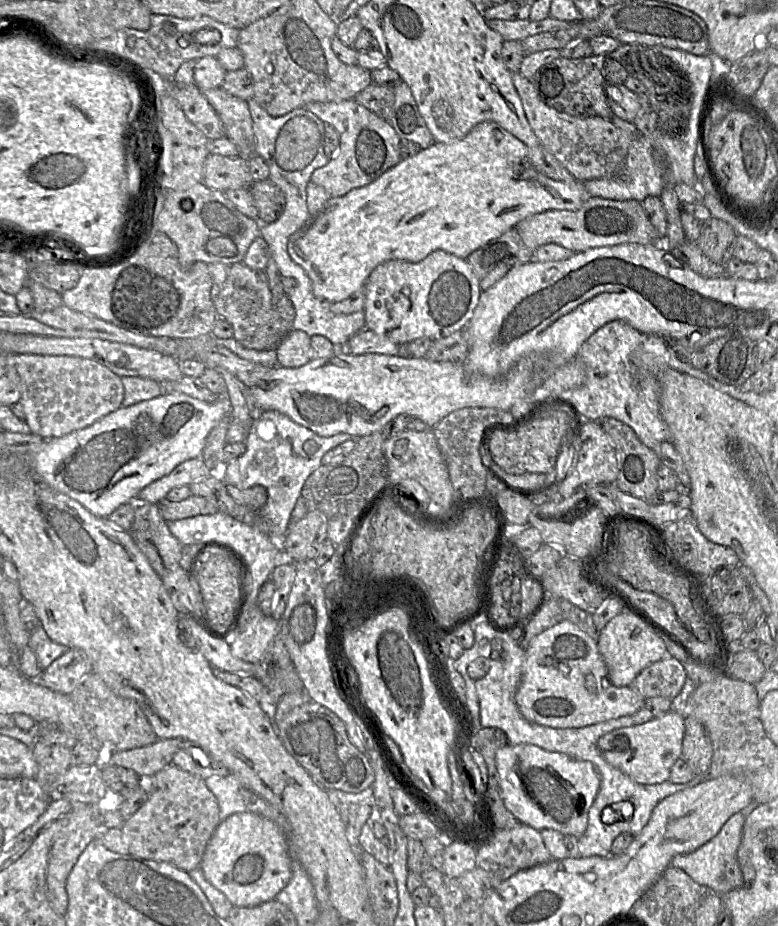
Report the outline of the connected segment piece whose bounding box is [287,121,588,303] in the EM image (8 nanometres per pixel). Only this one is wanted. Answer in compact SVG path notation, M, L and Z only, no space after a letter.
M484 121L473 127L460 141L454 143L434 142L430 147L422 149L416 155L400 160L398 164L385 171L370 184L353 189L343 196L328 199L315 214L309 215L300 229L289 237L287 251L293 262L299 265L310 279L313 294L330 303L336 303L345 300L358 290L364 288L370 273L381 263L389 260L417 263L435 250L443 250L459 258L466 259L472 252L489 241L514 229L526 217L548 210L576 211L581 208L587 198L588 195L583 182L576 180L575 183L565 183L541 174L530 162L528 147L524 142L510 134L499 124L492 121Z

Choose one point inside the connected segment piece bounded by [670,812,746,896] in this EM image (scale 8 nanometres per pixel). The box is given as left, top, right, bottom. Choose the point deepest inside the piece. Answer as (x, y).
(706, 865)

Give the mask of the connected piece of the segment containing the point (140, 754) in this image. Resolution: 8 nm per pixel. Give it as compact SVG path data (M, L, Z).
M180 738L161 739L147 746L115 751L110 763L133 770L140 777L152 777L172 763L182 742Z

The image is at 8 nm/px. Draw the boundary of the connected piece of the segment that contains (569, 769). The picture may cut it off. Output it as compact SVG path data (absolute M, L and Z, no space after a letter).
M508 744L497 750L494 761L500 797L520 823L538 831L554 829L575 837L584 834L589 810L601 786L601 775L594 764L530 744Z

